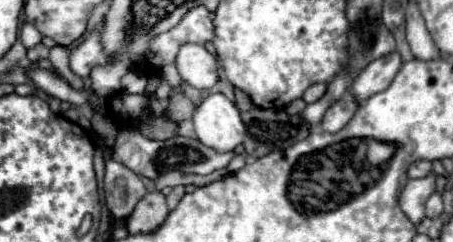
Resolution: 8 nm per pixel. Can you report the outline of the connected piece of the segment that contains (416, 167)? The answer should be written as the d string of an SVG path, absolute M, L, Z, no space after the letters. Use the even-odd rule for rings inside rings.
M420 160L420 162L414 162L408 170L408 176L410 178L422 178L422 176L428 176L432 172L432 162L426 162L426 160Z

